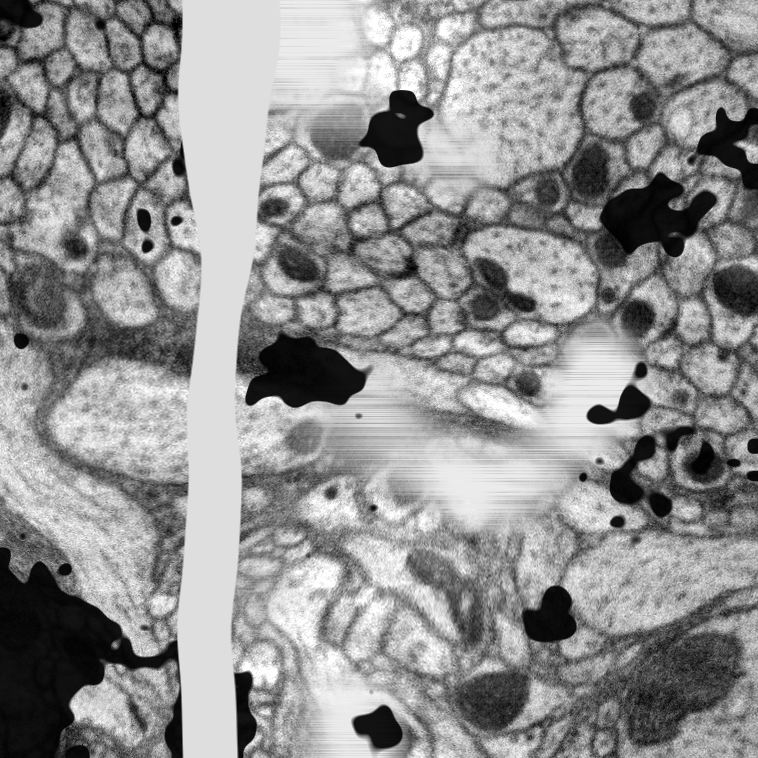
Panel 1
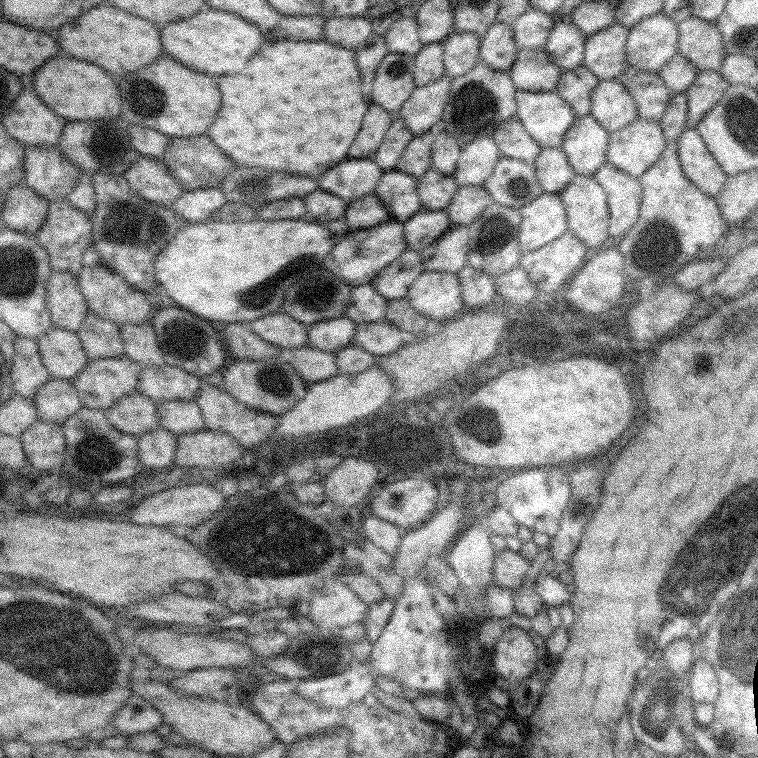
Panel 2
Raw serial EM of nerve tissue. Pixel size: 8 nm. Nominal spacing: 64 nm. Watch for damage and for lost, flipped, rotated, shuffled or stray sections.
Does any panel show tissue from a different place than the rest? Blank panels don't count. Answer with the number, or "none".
none

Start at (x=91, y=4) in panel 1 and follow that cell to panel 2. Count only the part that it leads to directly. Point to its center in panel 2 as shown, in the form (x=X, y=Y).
(x=645, y=1)

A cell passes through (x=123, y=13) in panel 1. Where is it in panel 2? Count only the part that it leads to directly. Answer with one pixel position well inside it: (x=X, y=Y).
(x=593, y=16)

